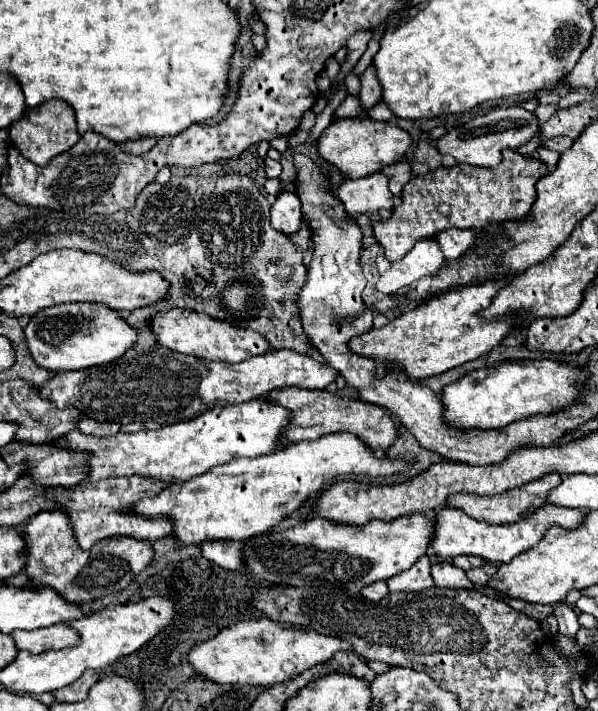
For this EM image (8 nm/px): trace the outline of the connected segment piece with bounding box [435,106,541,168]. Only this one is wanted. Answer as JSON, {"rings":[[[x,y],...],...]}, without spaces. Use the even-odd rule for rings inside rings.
{"rings":[[[509,106],[509,108],[495,108],[483,116],[473,118],[471,122],[467,122],[465,126],[459,126],[457,130],[451,130],[449,134],[445,134],[443,138],[439,138],[435,142],[435,146],[443,152],[443,154],[451,154],[457,162],[465,162],[471,166],[497,166],[499,158],[501,158],[501,150],[511,148],[517,150],[519,146],[523,146],[525,142],[529,142],[531,138],[535,138],[541,130],[539,118],[521,108],[521,106]]]}

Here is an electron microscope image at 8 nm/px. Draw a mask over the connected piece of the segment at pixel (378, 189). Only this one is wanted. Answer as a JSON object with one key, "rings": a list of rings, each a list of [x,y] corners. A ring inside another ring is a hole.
{"rings":[[[373,172],[357,180],[345,178],[335,194],[351,216],[361,212],[375,212],[381,208],[391,210],[395,204],[395,196],[389,192],[389,182],[383,172]]]}

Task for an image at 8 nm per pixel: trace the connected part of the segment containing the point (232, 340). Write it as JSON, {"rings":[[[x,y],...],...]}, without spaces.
{"rings":[[[169,310],[169,312],[157,314],[153,318],[153,330],[155,330],[161,346],[165,346],[173,352],[197,356],[203,360],[219,360],[219,362],[237,364],[251,356],[267,354],[271,350],[271,344],[267,342],[267,338],[255,330],[237,328],[237,326],[231,326],[229,322],[215,320],[207,314],[197,314],[197,312],[189,312],[189,310]]]}

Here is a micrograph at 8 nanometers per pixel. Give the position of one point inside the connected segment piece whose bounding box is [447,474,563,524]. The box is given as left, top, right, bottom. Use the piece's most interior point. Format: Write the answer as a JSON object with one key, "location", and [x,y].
{"location":[509,506]}

